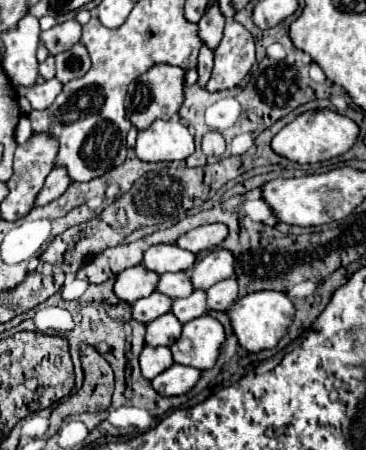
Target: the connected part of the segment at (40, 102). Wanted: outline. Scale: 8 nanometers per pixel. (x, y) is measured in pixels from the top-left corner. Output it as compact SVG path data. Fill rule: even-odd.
M49 79L43 85L33 85L33 87L17 87L19 95L27 97L33 109L47 109L55 97L61 93L63 83L59 79Z

